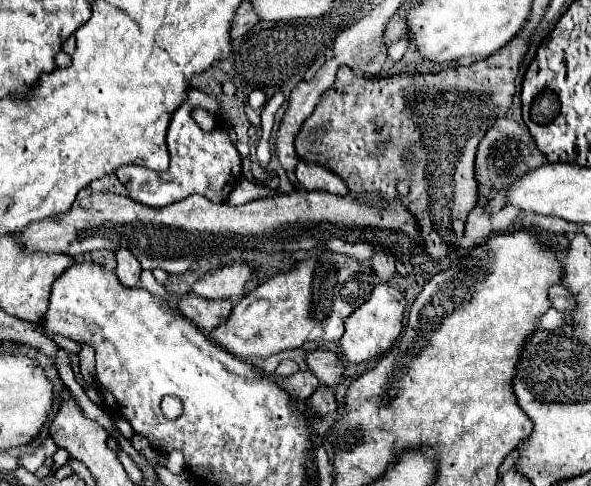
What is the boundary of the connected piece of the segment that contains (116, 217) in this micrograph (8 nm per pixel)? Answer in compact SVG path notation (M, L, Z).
M82 189L70 211L32 221L20 233L22 247L42 253L64 253L80 257L96 249L132 249L142 269L164 269L168 273L188 271L200 257L226 255L232 249L256 251L300 251L314 249L318 243L328 243L330 251L344 253L358 261L370 261L374 249L390 253L398 261L428 259L426 245L418 237L414 217L406 209L374 209L350 195L340 197L326 191L294 191L290 195L276 195L256 199L238 207L226 203L212 203L202 195L190 195L166 207L146 207L130 197Z

